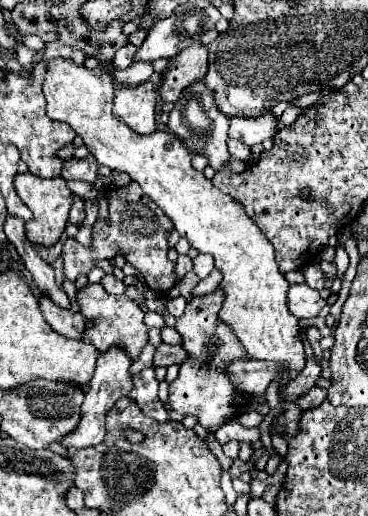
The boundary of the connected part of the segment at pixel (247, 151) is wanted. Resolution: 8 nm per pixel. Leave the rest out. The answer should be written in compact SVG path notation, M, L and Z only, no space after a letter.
M229 139L229 141L227 141L227 147L229 147L229 153L231 153L235 159L247 161L249 155L251 155L251 147L245 145L245 143L239 143L239 139Z

